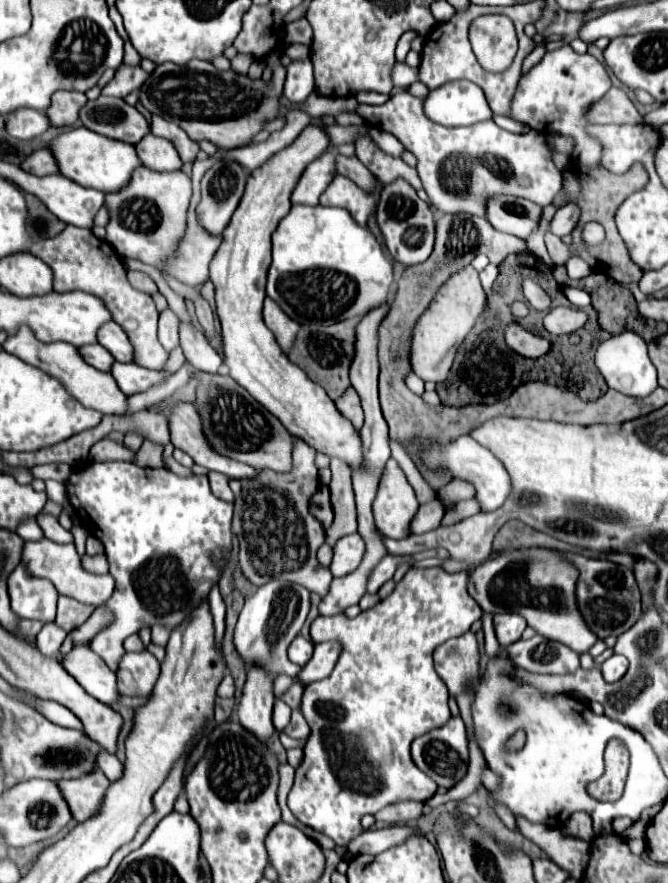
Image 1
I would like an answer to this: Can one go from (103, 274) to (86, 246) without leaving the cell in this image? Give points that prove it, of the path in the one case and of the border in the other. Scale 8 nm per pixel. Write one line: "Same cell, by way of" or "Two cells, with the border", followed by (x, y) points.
Same cell, by way of (96, 258)

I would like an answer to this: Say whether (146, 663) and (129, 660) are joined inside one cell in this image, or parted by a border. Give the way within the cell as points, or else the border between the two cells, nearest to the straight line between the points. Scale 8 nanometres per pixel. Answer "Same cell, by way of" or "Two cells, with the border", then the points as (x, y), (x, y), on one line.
Same cell, by way of (138, 660)

